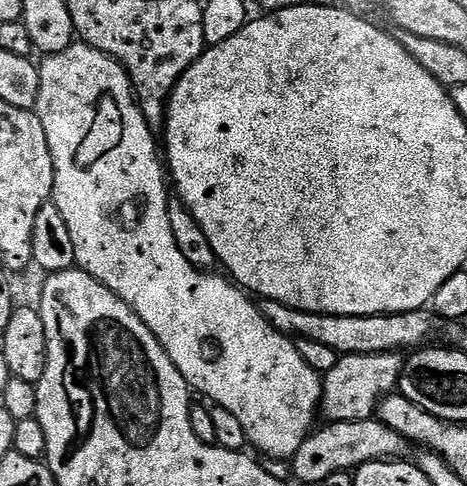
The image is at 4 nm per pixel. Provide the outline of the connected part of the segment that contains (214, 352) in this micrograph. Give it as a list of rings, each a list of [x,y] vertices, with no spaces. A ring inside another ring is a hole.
[[[80,40],[74,41],[73,46],[63,52],[48,55],[40,63],[39,69],[41,83],[35,113],[43,124],[43,132],[47,132],[47,148],[51,148],[53,157],[53,197],[51,201],[55,204],[55,208],[59,208],[59,212],[67,224],[67,233],[71,236],[71,248],[75,252],[76,269],[87,272],[92,278],[99,280],[99,284],[103,284],[116,298],[123,300],[123,304],[127,304],[133,309],[135,316],[139,316],[139,320],[143,320],[143,324],[147,324],[147,328],[151,328],[151,332],[155,336],[155,340],[159,340],[163,352],[167,352],[167,356],[171,356],[171,364],[175,364],[175,368],[179,368],[190,391],[197,393],[198,390],[203,397],[210,398],[210,400],[205,400],[208,400],[213,406],[222,406],[227,408],[227,412],[232,412],[239,420],[239,424],[243,424],[243,432],[247,432],[248,445],[254,446],[258,450],[258,452],[256,451],[258,455],[265,458],[293,459],[295,452],[299,452],[299,448],[314,429],[313,417],[318,417],[321,409],[322,375],[313,370],[311,364],[307,364],[303,360],[303,356],[299,356],[299,348],[294,339],[289,338],[286,334],[275,332],[275,328],[271,328],[271,324],[267,324],[260,305],[246,291],[220,273],[217,275],[217,272],[201,270],[197,266],[187,264],[187,256],[183,256],[183,252],[179,252],[179,244],[175,244],[175,232],[171,232],[171,220],[169,219],[171,190],[167,185],[167,170],[163,165],[162,155],[159,153],[158,139],[157,142],[153,139],[156,138],[155,131],[147,124],[141,106],[137,102],[137,96],[133,93],[129,74],[111,56],[99,52],[93,46]]]

